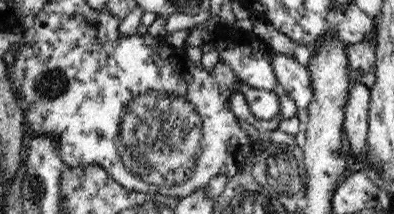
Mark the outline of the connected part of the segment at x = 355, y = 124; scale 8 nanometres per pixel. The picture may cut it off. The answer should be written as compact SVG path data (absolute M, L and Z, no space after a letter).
M355 83L350 87L347 104L345 104L343 133L347 137L351 156L361 156L365 150L369 122L369 100L371 100L371 91L367 85Z

